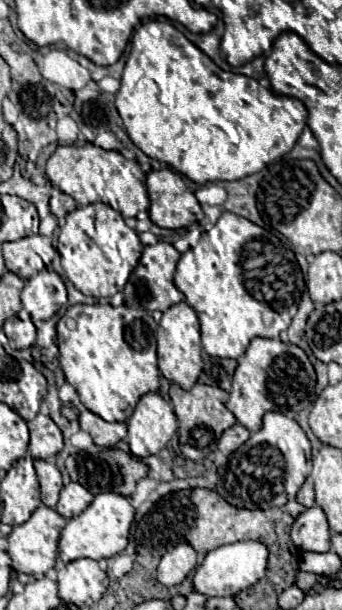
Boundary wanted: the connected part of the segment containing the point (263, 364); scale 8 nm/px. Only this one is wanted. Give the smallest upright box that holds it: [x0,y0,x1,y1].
[225,339,315,433]

